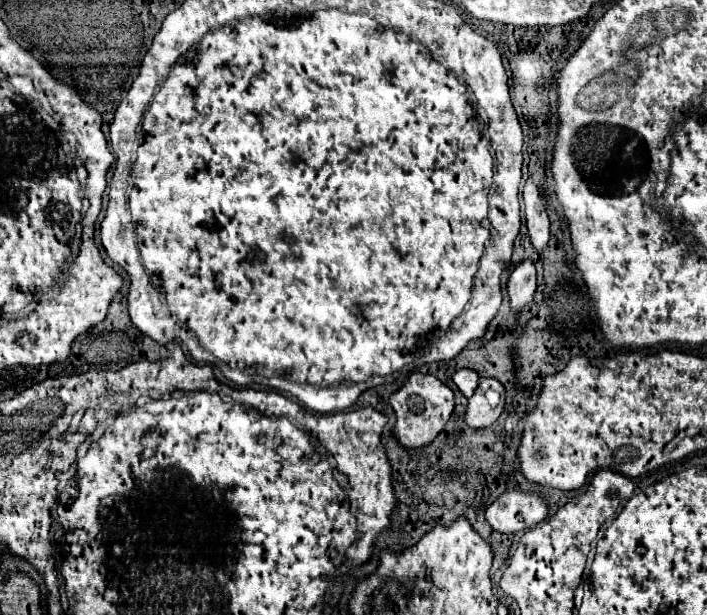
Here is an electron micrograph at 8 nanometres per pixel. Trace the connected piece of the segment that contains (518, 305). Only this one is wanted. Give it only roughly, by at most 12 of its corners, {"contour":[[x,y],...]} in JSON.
{"contour":[[531,258],[509,276],[511,308],[519,312],[533,302],[537,282]]}

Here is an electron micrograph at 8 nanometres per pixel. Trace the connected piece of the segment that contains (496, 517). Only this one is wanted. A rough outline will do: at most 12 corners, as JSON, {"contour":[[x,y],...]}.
{"contour":[[507,490],[485,512],[495,532],[515,534],[543,522],[545,500]]}

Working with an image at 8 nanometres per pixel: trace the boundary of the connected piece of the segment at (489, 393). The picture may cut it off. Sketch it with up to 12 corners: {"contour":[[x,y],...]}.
{"contour":[[481,378],[465,424],[487,428],[503,412],[505,388]]}

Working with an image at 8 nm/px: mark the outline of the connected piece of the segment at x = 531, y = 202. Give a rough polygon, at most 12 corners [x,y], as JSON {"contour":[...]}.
{"contour":[[537,184],[523,188],[525,220],[533,246],[549,242],[549,218]]}

